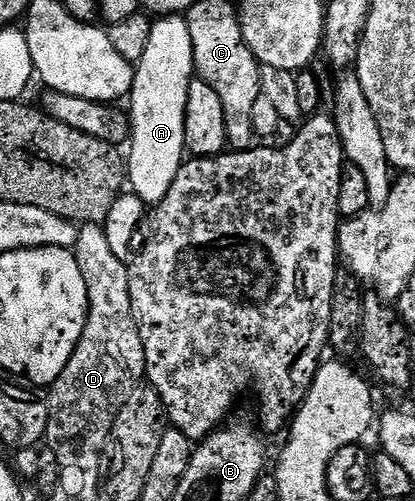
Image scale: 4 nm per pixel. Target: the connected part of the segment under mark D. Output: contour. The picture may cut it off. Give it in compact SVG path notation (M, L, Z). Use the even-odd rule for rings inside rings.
M96 223L83 224L79 227L77 242L73 246L73 254L79 263L80 272L89 290L90 313L86 316L84 334L60 378L55 384L49 385L50 421L46 431L45 443L57 452L61 471L74 484L82 484L86 480L86 467L94 464L98 456L86 452L78 444L70 440L102 440L113 430L114 420L118 411L124 406L125 400L136 387L137 376L143 375L145 364L144 346L141 345L140 334L132 314L132 298L129 294L129 272L127 263L122 262L110 249L104 226Z

